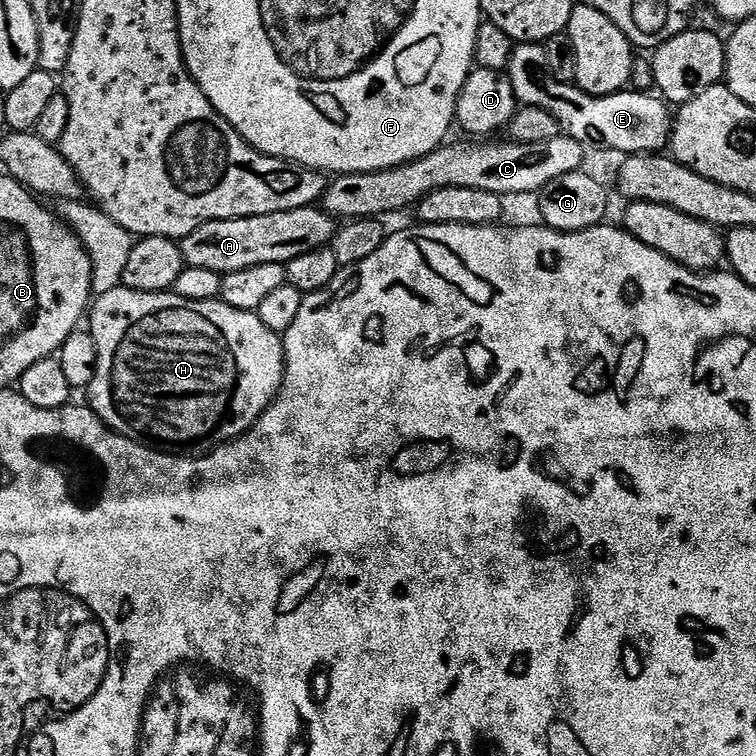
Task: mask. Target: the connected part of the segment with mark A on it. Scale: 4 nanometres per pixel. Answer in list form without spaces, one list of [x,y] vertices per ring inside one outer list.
[[[320,206],[262,214],[261,216],[247,216],[237,220],[211,220],[198,226],[198,230],[194,230],[190,235],[185,236],[180,244],[180,249],[187,267],[205,268],[221,274],[227,274],[234,270],[246,270],[250,266],[262,266],[266,262],[286,266],[294,258],[302,258],[302,254],[310,254],[310,250],[329,247],[337,227],[337,221]]]

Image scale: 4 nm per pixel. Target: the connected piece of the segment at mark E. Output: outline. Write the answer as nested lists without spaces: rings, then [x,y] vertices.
[[[539,44],[513,47],[506,75],[512,79],[514,94],[521,105],[554,114],[561,133],[577,140],[586,150],[618,150],[629,156],[656,154],[669,147],[674,116],[669,105],[655,95],[625,90],[609,96],[592,96],[575,83],[558,82],[548,73],[546,54]]]

